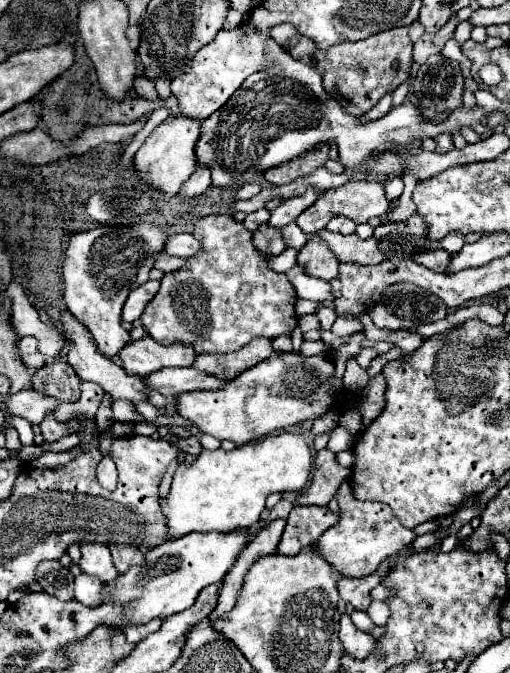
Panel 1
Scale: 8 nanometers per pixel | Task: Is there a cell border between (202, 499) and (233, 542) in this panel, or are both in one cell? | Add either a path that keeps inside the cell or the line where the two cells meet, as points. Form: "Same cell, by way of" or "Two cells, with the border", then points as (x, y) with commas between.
Two cells, with the border (170, 539), (182, 538), (187, 534), (192, 534), (195, 532), (209, 533), (213, 531), (220, 533), (229, 533), (236, 532), (242, 529), (248, 529)

